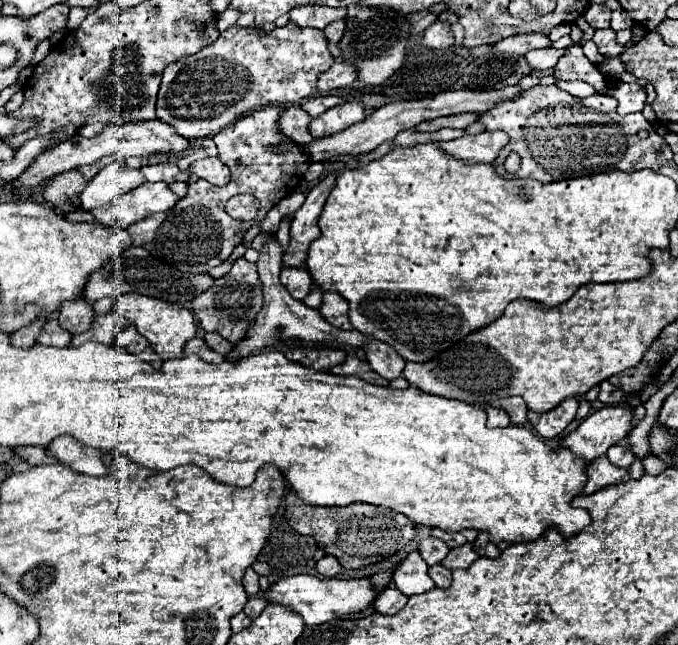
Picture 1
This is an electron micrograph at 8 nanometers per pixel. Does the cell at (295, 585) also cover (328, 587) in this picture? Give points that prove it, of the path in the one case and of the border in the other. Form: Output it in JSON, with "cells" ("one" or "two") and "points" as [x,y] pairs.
{"cells":"one","points":[[312,586]]}

